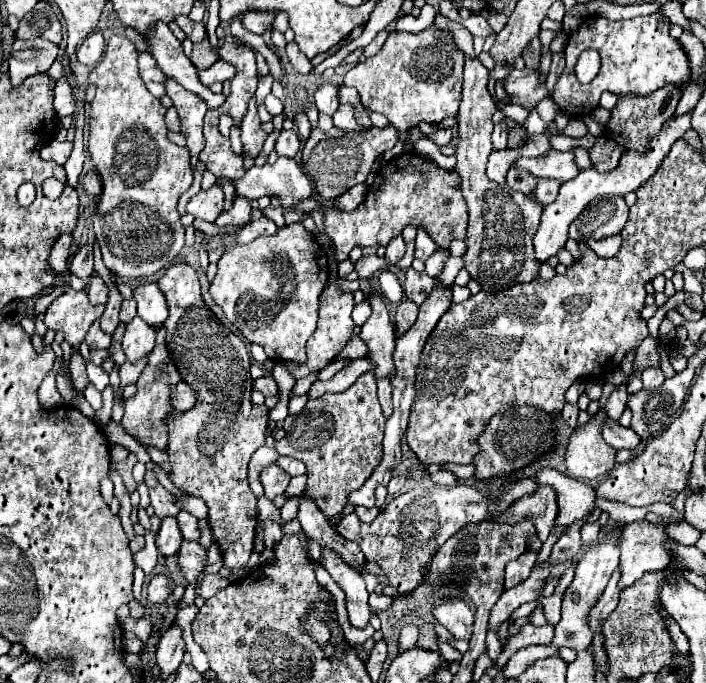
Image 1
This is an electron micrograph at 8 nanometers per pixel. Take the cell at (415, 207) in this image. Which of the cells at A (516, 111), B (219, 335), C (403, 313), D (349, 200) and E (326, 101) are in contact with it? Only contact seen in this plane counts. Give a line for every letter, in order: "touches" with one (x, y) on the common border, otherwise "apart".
A: apart
B: apart
C: apart
D: touches (354, 208)
E: apart

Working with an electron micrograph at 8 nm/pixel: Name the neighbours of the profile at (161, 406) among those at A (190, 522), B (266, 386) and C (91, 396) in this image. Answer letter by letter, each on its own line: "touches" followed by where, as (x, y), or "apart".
A: apart
B: apart
C: apart

